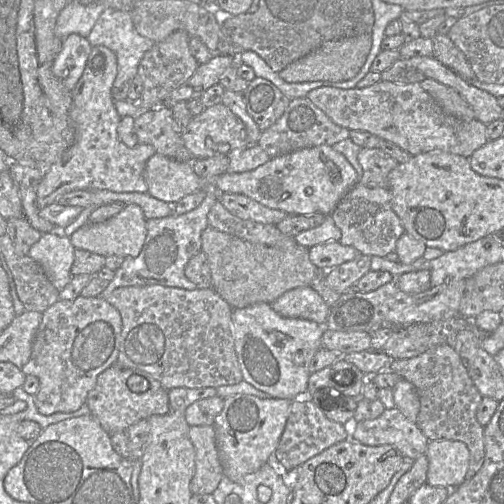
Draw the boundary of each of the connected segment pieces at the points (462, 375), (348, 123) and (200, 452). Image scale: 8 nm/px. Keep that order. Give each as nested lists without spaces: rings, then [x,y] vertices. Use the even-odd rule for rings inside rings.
[[[442,344],[413,358],[391,360],[388,370],[415,387],[420,401],[416,424],[429,442],[439,440],[463,442],[470,453],[466,479],[475,476],[485,458],[484,427],[476,419],[476,412],[483,397],[454,347]]]
[[[380,80],[364,88],[319,87],[306,97],[337,125],[349,130],[368,131],[396,144],[411,156],[444,151],[469,158],[488,141],[485,124],[477,119],[463,120],[446,113],[418,82]]]
[[[213,425],[191,426],[189,438],[195,449],[195,472],[190,482],[193,495],[213,494],[223,478]]]

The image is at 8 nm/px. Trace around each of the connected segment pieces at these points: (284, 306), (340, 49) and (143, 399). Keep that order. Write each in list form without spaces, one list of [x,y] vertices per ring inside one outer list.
[[[297,287],[282,294],[272,304],[273,310],[287,318],[301,318],[324,325],[329,306],[311,287]]]
[[[372,33],[331,40],[290,63],[278,74],[286,82],[348,81],[354,78],[364,65],[371,46]]]
[[[117,362],[98,376],[96,386],[88,393],[86,403],[91,416],[110,436],[126,432],[140,420],[170,412],[168,390],[148,373],[124,367]]]

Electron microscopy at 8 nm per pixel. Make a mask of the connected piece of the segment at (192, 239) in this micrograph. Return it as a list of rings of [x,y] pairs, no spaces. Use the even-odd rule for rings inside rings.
[[[213,188],[205,190],[206,196],[201,204],[184,214],[171,214],[163,218],[153,218],[146,221],[147,235],[144,245],[136,257],[124,258],[122,265],[115,271],[113,279],[97,296],[107,299],[119,287],[161,285],[185,290],[194,290],[195,284],[184,274],[187,262],[201,251],[202,232],[209,226],[208,213],[219,199],[219,192]]]

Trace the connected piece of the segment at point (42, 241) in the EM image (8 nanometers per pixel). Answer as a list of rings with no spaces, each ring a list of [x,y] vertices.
[[[61,231],[42,234],[29,250],[29,256],[44,270],[47,278],[60,292],[70,282],[75,248]]]

